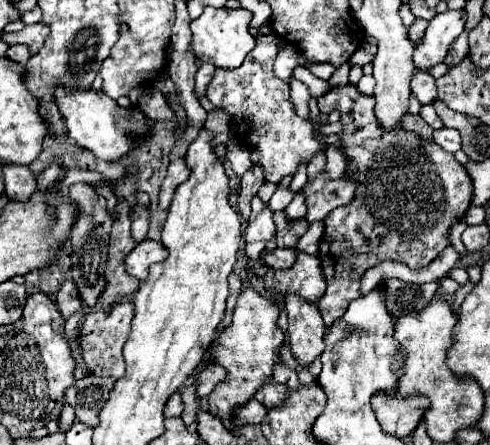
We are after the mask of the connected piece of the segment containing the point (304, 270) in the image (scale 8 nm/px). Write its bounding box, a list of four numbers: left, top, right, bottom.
[264,251,326,305]

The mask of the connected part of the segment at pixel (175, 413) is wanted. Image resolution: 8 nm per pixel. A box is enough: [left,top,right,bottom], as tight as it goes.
[164,393,184,417]

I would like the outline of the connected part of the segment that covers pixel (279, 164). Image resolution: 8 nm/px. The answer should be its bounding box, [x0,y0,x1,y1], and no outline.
[206,35,326,183]

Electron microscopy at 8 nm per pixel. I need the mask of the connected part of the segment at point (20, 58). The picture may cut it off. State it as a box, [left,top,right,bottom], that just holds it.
[6,45,30,65]

